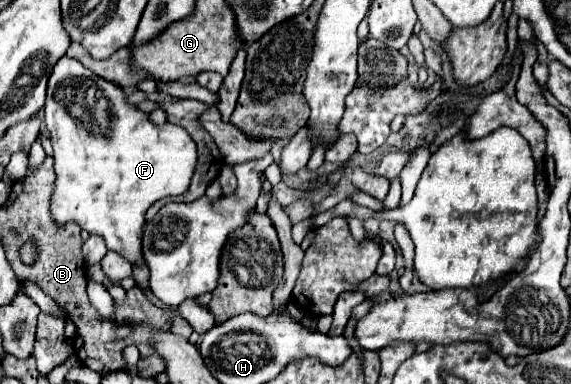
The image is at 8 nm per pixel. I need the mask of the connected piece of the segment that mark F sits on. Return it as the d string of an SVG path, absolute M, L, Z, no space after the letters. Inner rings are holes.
M61 57L51 71L43 115L51 133L57 175L49 203L55 225L63 227L65 223L75 221L91 235L103 237L107 249L119 253L129 263L145 265L141 251L145 213L155 201L187 191L197 161L193 139L179 125L155 125L149 119L149 113L127 101L127 95L121 87L99 79L93 71L71 57ZM71 77L93 79L95 85L103 89L113 113L109 133L93 133L79 125L79 121L75 121L65 111L65 105L55 99L55 91L61 81Z

